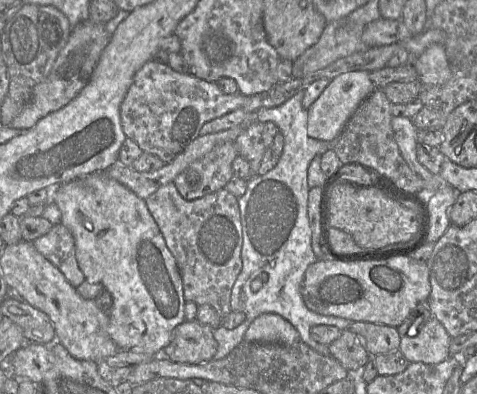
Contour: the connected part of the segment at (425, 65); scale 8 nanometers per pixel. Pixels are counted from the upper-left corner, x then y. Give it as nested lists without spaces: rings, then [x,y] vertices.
[[[433,44],[411,61],[423,85],[443,87],[451,76],[444,46]]]

